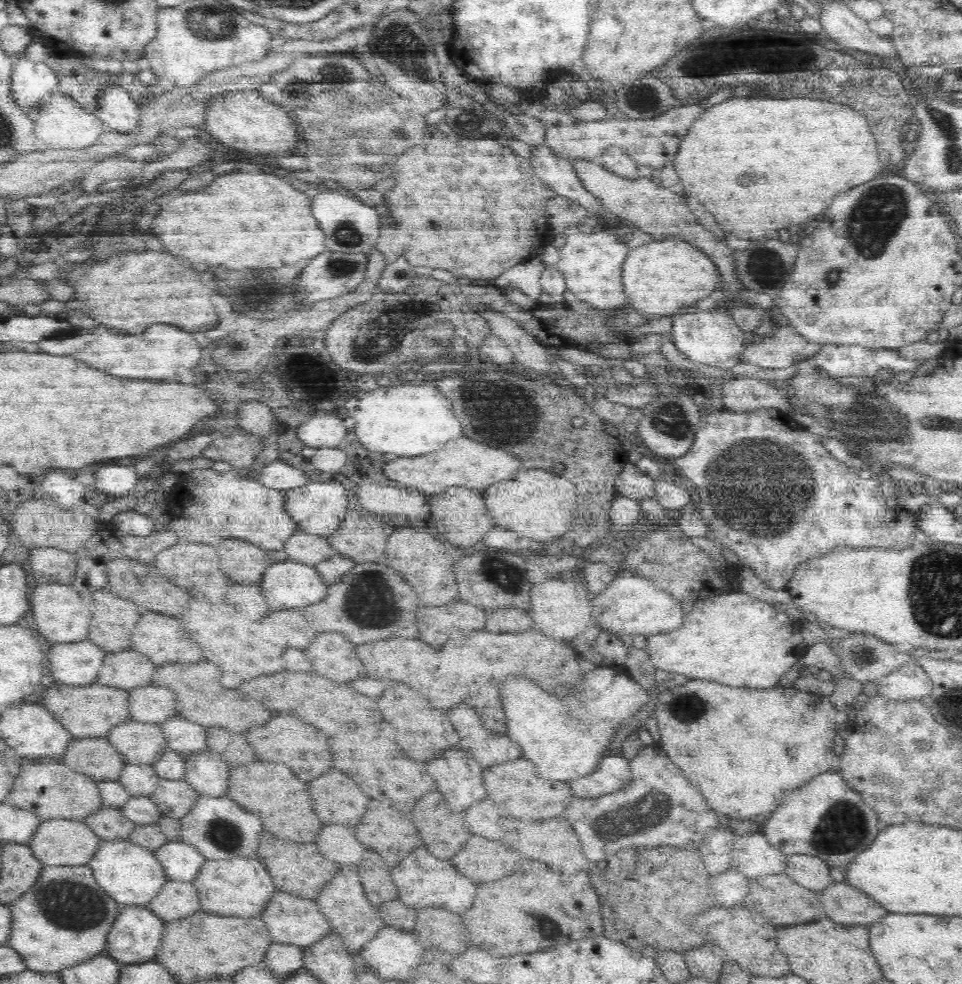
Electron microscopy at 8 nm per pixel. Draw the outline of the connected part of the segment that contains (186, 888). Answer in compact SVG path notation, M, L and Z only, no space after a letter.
M169 880L146 906L168 922L196 912L200 908L200 901L191 882Z

